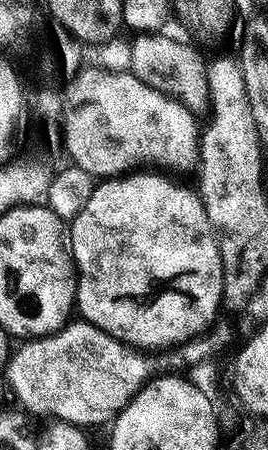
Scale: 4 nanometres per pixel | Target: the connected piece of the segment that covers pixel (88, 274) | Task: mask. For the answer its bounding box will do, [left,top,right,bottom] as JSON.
[68,171,224,351]

